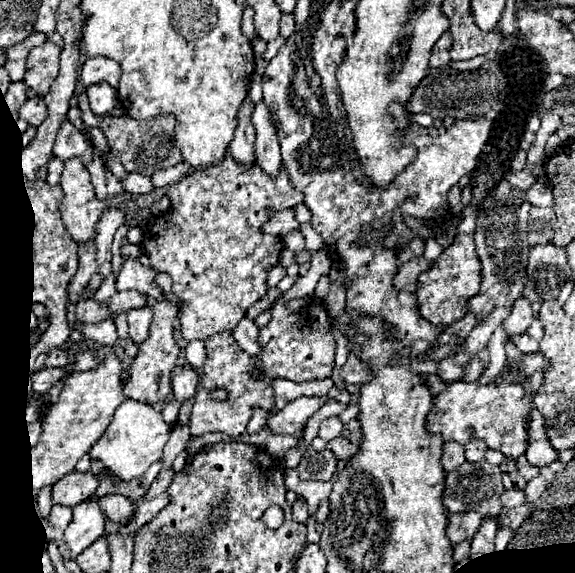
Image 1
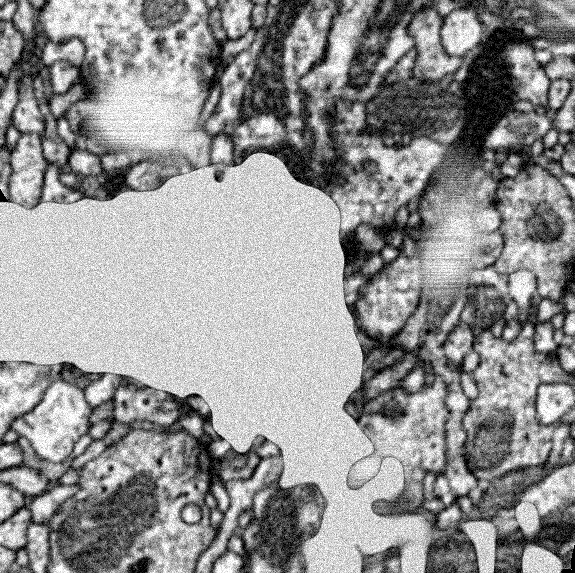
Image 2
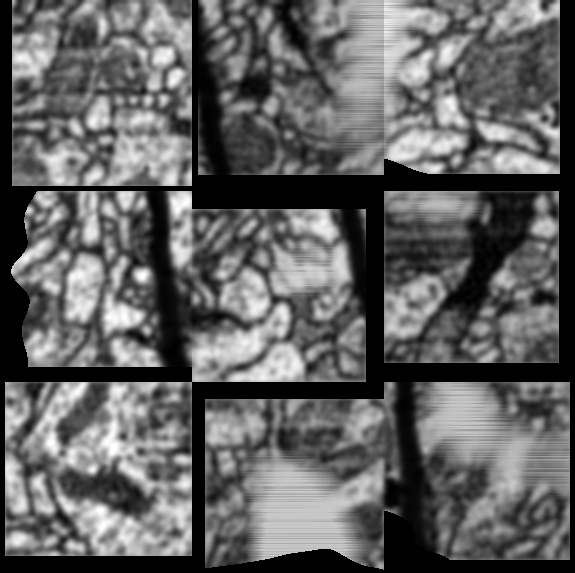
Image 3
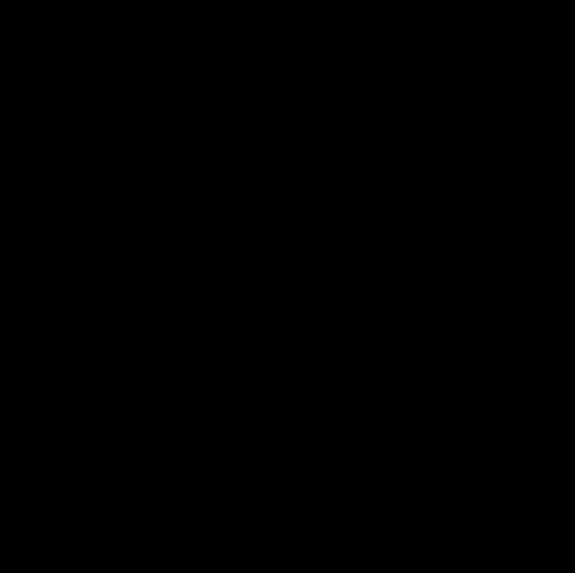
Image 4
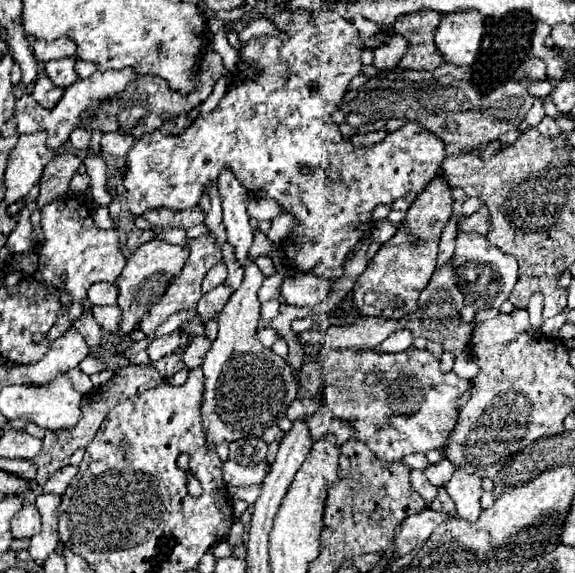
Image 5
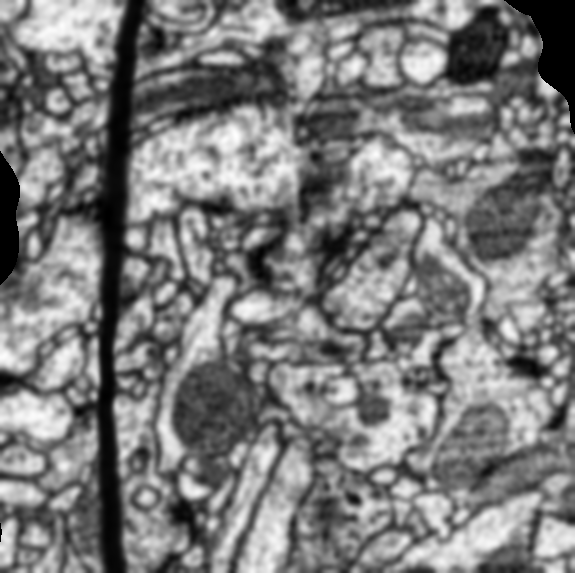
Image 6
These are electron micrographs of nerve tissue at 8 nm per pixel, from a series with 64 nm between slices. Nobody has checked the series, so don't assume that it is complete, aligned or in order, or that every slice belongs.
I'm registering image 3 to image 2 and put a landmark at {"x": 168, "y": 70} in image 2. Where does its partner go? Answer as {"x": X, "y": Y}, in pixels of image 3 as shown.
{"x": 186, "y": 197}

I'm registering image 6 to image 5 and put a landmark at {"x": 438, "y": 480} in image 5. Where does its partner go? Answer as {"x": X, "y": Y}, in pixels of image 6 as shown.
{"x": 412, "y": 495}

